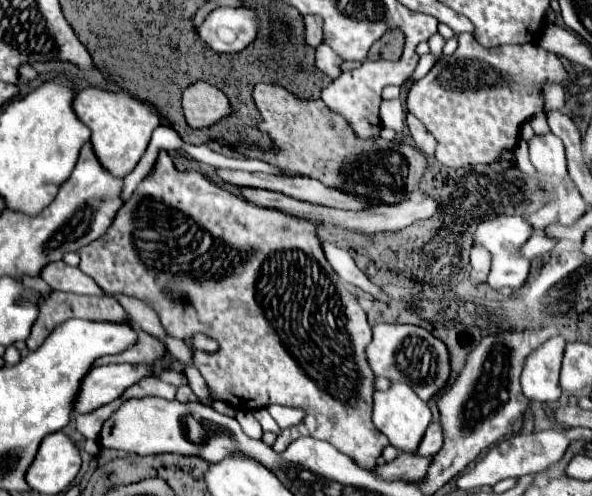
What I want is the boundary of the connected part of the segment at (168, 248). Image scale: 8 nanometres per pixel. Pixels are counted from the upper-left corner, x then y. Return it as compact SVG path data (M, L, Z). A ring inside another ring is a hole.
M161 150L159 156L157 156L157 160L155 160L153 170L147 174L147 178L143 178L139 182L139 186L133 192L133 196L119 208L119 212L117 212L111 228L101 238L97 238L95 242L91 242L89 246L83 246L83 250L79 252L81 254L79 270L85 272L85 274L89 274L95 282L99 282L97 286L105 294L103 296L79 296L79 294L71 294L71 292L53 292L51 298L39 310L39 316L37 316L37 320L35 320L33 328L31 328L31 334L27 338L27 348L31 352L37 350L45 342L45 338L51 334L51 330L55 326L63 324L69 318L83 318L83 320L91 320L91 322L131 322L129 314L125 312L125 308L121 306L121 302L115 298L115 294L125 294L125 296L133 296L133 298L145 300L159 314L159 320L161 320L167 336L179 338L179 340L183 340L191 348L191 352L193 352L193 364L197 366L197 370L201 372L201 376L205 378L205 382L211 386L211 392L215 394L215 400L225 400L227 404L231 404L237 410L241 410L241 406L245 410L257 410L257 408L263 408L267 404L281 404L281 406L301 408L305 412L305 418L297 426L287 428L287 430L283 430L283 434L279 434L279 440L273 444L275 450L283 452L293 440L297 440L301 436L313 436L313 438L319 438L319 440L325 440L325 442L333 444L339 452L343 452L343 454L347 454L351 458L357 458L357 462L363 468L369 468L371 470L371 468L377 466L377 458L381 456L383 448L389 444L387 436L379 434L379 430L375 430L375 426L371 422L373 392L375 392L375 372L371 370L371 366L369 366L369 362L365 358L365 348L371 342L371 326L367 324L367 316L365 316L363 308L359 306L357 298L345 288L345 284L339 280L337 272L329 266L317 230L319 230L319 224L315 224L315 222L311 222L307 218L299 218L299 216L287 214L283 210L275 210L275 208L253 206L253 204L241 200L239 196L235 196L235 194L219 188L217 184L213 184L211 180L207 180L197 170L185 170L185 172L177 170L173 166L171 156L165 150ZM181 294L183 294L183 302L177 300L177 296L181 296ZM195 334L205 334L205 336L217 340L219 350L217 352L197 350L195 346L191 346L191 340L193 340Z

